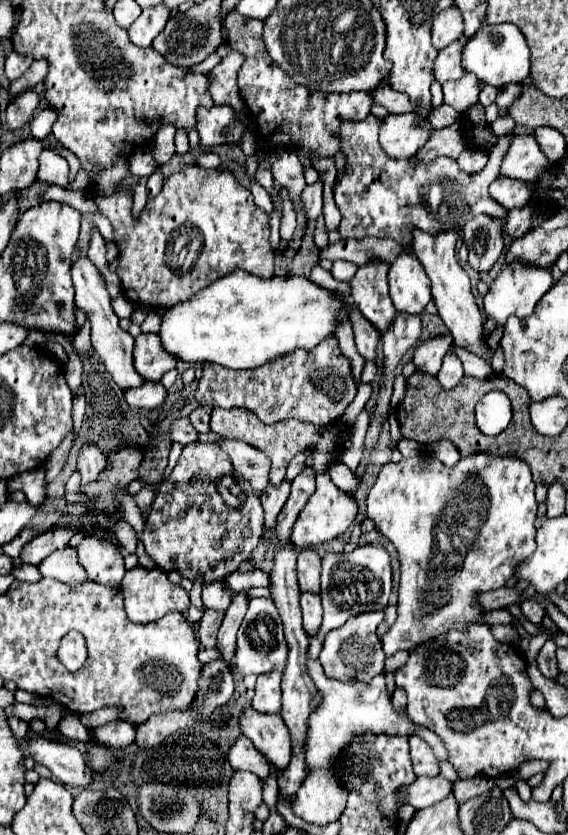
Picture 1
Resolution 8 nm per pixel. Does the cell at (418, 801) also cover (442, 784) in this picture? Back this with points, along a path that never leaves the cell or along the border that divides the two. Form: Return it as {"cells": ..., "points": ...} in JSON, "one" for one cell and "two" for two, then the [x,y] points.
{"cells":"one","points":[[421,799]]}

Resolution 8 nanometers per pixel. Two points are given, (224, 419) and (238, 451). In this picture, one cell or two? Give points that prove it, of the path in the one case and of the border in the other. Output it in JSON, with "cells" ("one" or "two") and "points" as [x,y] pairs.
{"cells":"two","points":[[220,437],[246,442],[248,445],[254,446],[257,450],[264,452],[269,457],[270,460],[270,483]]}

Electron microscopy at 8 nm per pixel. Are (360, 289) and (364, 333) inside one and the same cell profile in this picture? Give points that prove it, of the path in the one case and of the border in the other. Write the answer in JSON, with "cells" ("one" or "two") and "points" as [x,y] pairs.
{"cells":"two","points":[[349,300],[381,333]]}

